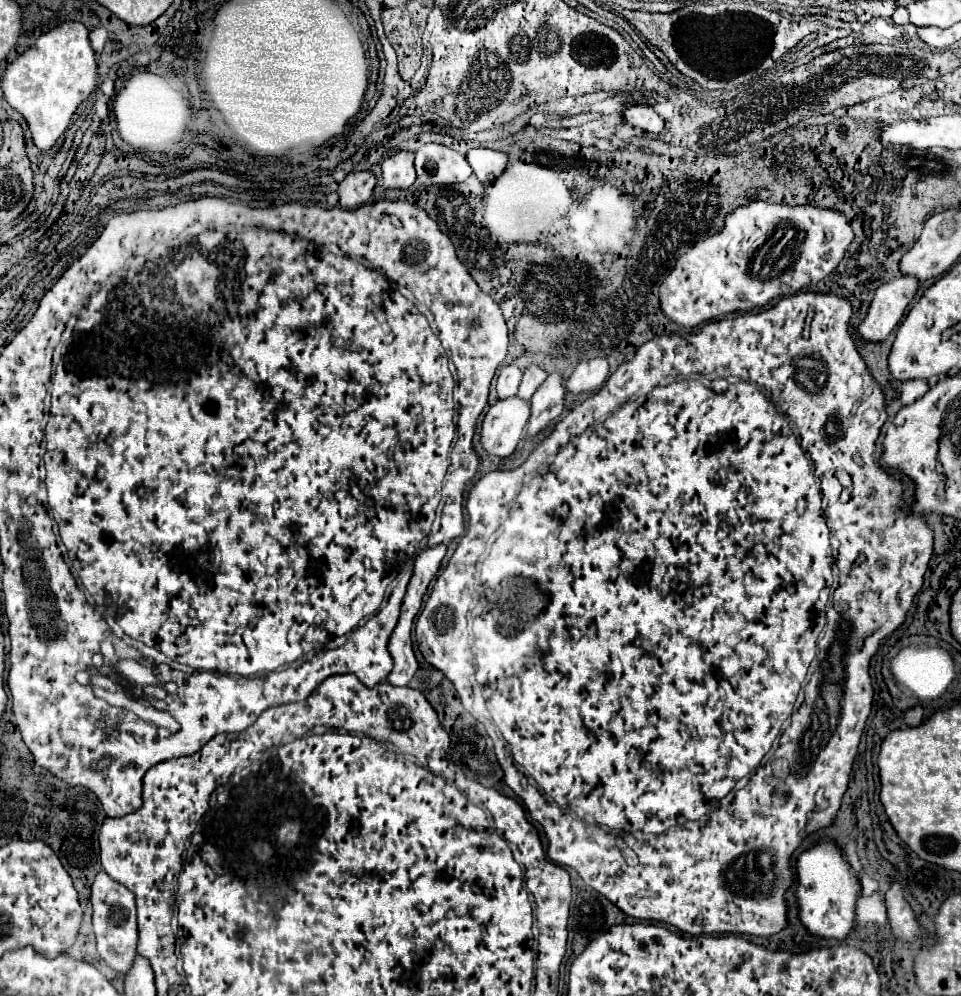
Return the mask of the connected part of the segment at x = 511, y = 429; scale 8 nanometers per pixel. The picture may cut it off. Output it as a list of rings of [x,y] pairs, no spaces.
[[[518,396],[498,400],[484,416],[480,440],[486,452],[500,458],[508,458],[524,432],[524,426],[530,418],[530,402],[524,402]]]

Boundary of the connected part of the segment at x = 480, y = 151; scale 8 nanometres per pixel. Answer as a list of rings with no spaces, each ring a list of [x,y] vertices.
[[[474,148],[468,152],[468,162],[474,174],[478,176],[478,180],[484,182],[484,180],[498,178],[504,172],[508,164],[508,154],[488,150],[488,148]]]

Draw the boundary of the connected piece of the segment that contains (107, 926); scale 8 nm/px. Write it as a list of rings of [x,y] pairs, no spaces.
[[[98,872],[90,886],[90,904],[92,904],[92,924],[94,924],[100,958],[116,972],[126,974],[132,966],[136,954],[136,942],[138,942],[134,894],[124,884],[112,880],[106,872]]]

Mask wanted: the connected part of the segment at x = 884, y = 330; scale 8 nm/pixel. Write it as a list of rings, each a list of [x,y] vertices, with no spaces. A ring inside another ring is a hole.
[[[898,276],[890,282],[884,282],[874,292],[870,310],[860,324],[862,338],[870,342],[884,340],[902,320],[904,310],[918,292],[918,288],[920,288],[920,280],[912,276]]]

